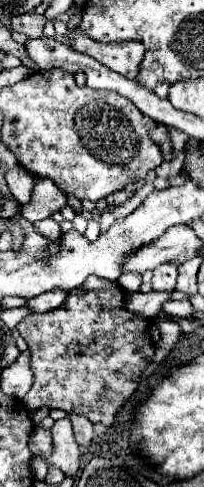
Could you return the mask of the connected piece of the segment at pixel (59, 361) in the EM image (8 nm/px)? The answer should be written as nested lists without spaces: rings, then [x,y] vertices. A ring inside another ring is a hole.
[[[89,276],[79,290],[69,292],[69,298],[63,306],[53,312],[27,316],[17,324],[19,334],[29,346],[31,372],[35,378],[31,390],[23,398],[23,404],[29,410],[49,406],[61,408],[67,414],[83,414],[91,422],[101,422],[107,426],[113,424],[117,410],[137,390],[141,370],[151,362],[155,354],[153,342],[145,334],[145,320],[123,308],[123,296],[125,292],[119,284],[99,280],[99,276]]]

